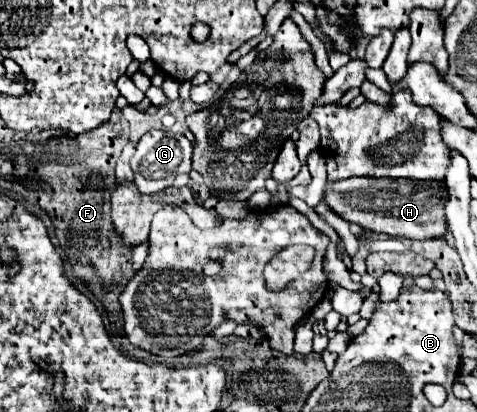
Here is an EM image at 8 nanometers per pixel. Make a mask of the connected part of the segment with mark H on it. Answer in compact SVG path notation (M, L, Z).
M350 177L328 185L324 201L344 221L374 233L406 239L434 239L446 233L446 185L442 181L378 181Z

